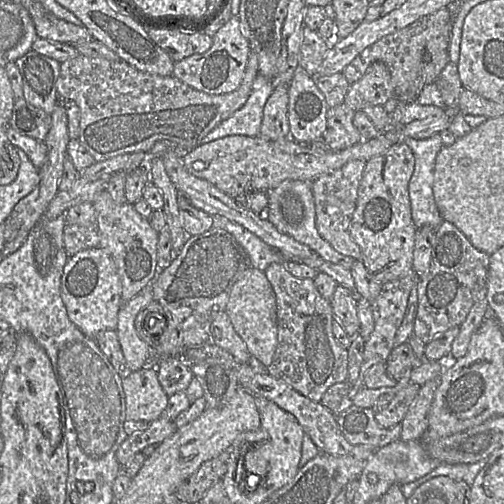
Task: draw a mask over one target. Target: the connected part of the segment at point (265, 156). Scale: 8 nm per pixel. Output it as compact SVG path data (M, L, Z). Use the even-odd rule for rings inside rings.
M447 108L447 113L441 117L431 117L400 125L383 131L378 137L362 140L341 151L317 151L308 145L298 143L293 139L271 141L262 136L249 137L231 135L204 143L184 153L183 162L186 169L194 176L207 180L228 196L236 199L247 193L277 187L287 180L311 182L318 177L332 173L352 160L368 161L381 155L396 144L403 143L406 138L427 139L449 130L453 111L458 108Z

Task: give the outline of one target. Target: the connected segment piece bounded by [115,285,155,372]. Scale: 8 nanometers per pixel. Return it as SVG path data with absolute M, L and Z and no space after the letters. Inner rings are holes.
M150 285L124 303L118 315L115 331L125 360L133 372L148 367L150 358L152 359L154 356L153 349L139 336L135 327L135 320L139 312L154 300Z

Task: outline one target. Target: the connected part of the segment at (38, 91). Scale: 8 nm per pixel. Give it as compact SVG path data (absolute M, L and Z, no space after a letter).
M33 50L14 63L22 77L22 89L26 101L52 115L59 104L57 80L61 63Z

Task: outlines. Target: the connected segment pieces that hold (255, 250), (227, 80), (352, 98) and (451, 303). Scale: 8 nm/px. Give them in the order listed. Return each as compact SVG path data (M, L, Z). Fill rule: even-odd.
M214 217L214 227L228 231L247 252L251 266L265 270L272 263L284 263L280 251L268 245L242 225L224 217Z
M233 16L212 37L213 44L209 50L175 62L173 75L190 87L208 94L230 93L242 83L251 47L240 30L238 16Z
M375 62L359 81L351 85L343 103L355 111L363 111L367 106L384 105L393 98L389 67L383 62Z
M444 220L432 231L428 231L428 240L431 246L431 263L424 272L415 272L418 305L413 329L413 336L425 344L438 334L460 326L471 308L477 302L486 300L490 256L474 247L449 221Z

